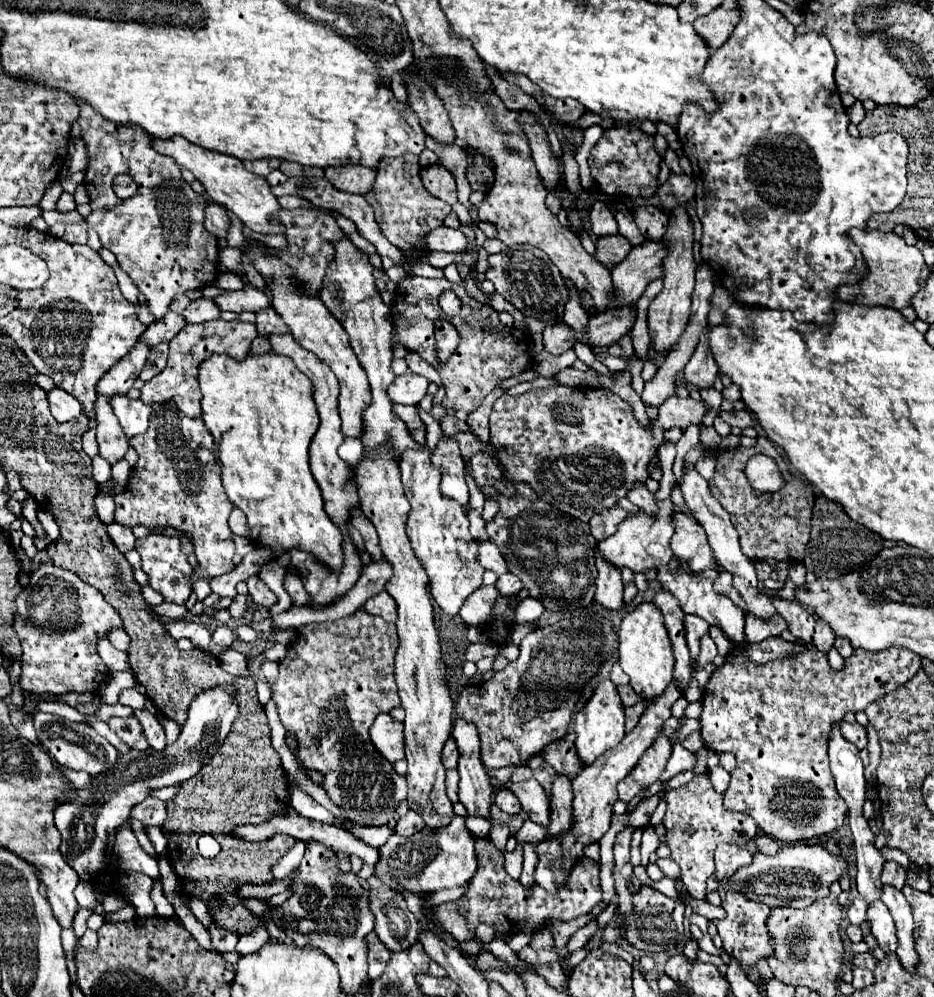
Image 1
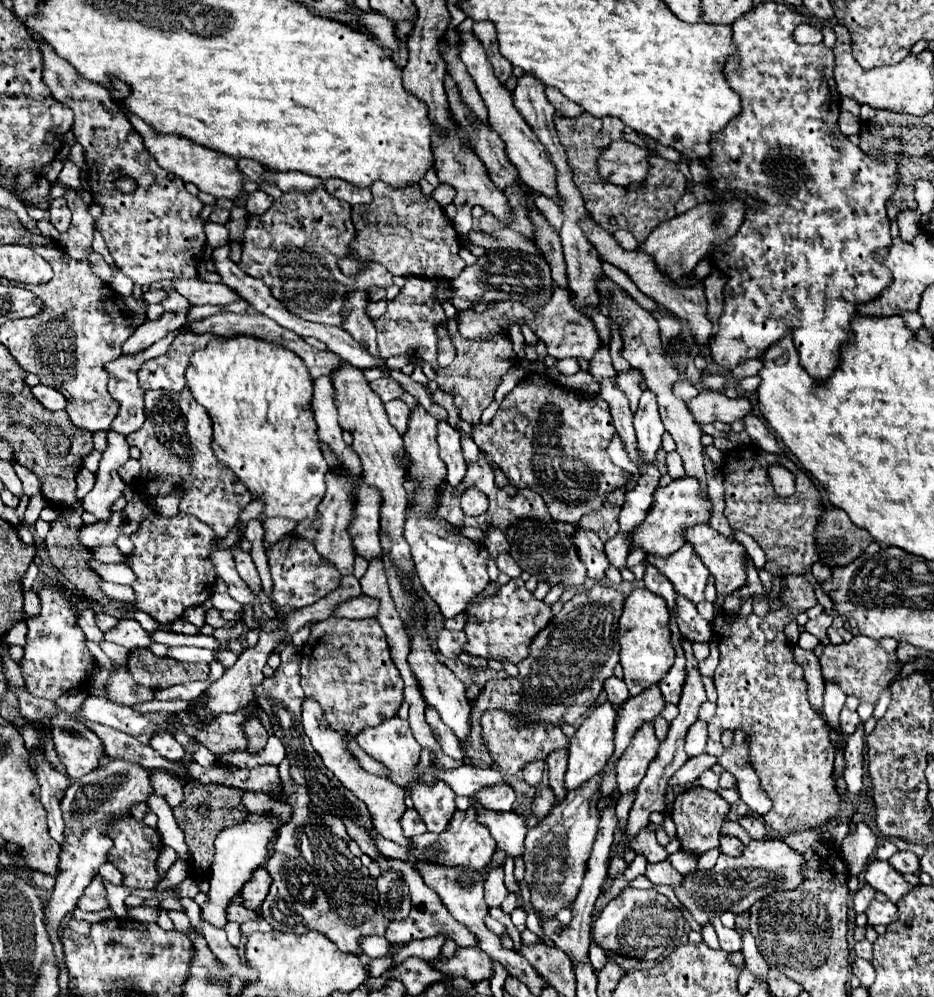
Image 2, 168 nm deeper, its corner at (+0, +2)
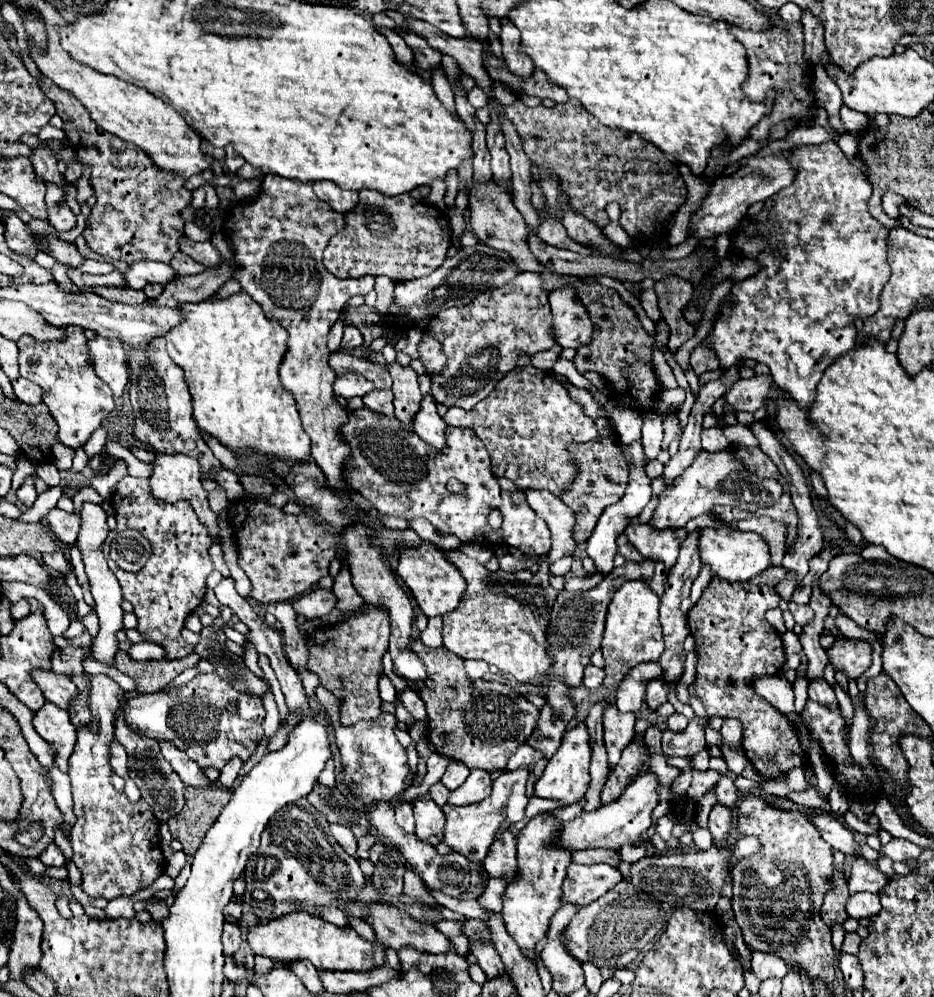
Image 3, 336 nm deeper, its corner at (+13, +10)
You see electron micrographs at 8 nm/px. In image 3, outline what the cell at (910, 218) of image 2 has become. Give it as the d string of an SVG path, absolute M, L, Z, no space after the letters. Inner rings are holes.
M885 192L885 194L883 194L883 210L885 210L885 214L887 214L889 218L901 218L899 208L901 208L903 204L905 204L903 196L899 196L899 194L895 194L895 192Z

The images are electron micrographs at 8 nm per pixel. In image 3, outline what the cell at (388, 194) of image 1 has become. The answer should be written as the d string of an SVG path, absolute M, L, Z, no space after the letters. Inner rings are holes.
M363 188L359 204L345 214L345 228L333 236L323 252L325 268L337 278L359 278L365 274L385 274L395 282L429 276L451 246L451 226L445 212L415 200L411 194L385 196Z

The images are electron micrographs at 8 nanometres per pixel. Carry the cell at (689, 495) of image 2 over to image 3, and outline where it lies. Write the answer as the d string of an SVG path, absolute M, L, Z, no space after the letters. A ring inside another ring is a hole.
M701 450L695 462L683 470L673 484L665 486L659 494L657 508L651 518L651 526L655 530L667 530L667 528L683 528L691 518L697 518L701 514L709 514L715 504L733 506L747 512L757 512L761 508L767 508L775 504L781 496L781 484L777 480L761 480L747 472L739 462L735 462L729 454L729 450L723 450L719 454L711 454Z

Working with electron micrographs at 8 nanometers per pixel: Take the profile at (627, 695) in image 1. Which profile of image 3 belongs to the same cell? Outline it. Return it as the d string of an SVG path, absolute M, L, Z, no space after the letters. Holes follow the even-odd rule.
M589 664L587 670L585 670L585 680L583 680L583 684L585 684L589 690L597 690L597 688L603 684L603 680L605 680L605 670Z

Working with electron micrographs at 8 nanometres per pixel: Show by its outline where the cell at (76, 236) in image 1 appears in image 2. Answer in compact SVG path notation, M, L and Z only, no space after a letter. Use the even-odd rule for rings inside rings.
M68 188L64 194L68 208L72 210L72 226L68 232L60 234L58 242L64 252L72 260L86 260L92 252L92 232L94 232L94 218L88 212L88 206L80 198L74 188Z

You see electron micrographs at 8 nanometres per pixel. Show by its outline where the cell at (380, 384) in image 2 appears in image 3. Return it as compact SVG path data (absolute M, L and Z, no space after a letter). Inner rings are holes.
M351 372L343 374L343 376L337 376L337 380L335 380L335 394L345 396L345 398L365 396L373 388L375 388L375 384L371 380L365 380L363 376L351 374Z

